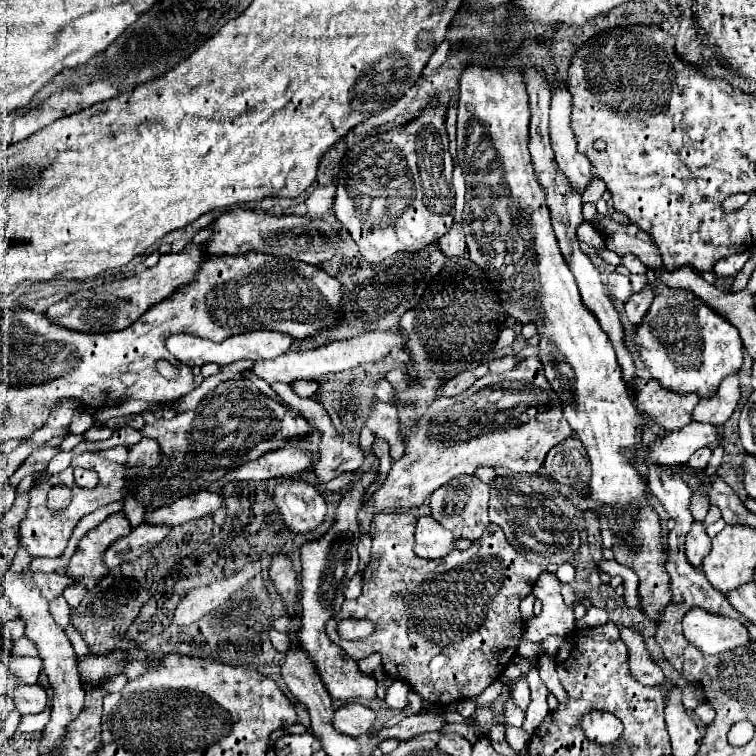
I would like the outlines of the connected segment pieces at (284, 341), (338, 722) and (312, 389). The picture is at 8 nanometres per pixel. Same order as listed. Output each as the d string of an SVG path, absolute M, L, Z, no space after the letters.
M247 332L247 334L237 334L231 336L223 342L213 342L207 338L199 338L193 334L175 334L166 340L167 349L181 362L187 366L203 366L203 364L219 364L227 366L237 360L271 360L275 356L281 356L289 346L293 338L283 334L283 332Z
M347 704L335 712L333 724L339 732L357 738L357 736L369 734L373 730L375 718L377 718L377 714L371 708L367 708L363 704Z
M299 380L295 384L295 392L299 396L305 396L305 398L311 398L315 392L319 392L319 384L317 382L311 382L311 380Z

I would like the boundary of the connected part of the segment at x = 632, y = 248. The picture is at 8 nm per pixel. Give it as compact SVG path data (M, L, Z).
M599 214L599 228L603 228L603 232L607 232L607 248L617 252L619 256L623 254L635 254L641 258L643 264L649 264L657 270L661 270L661 256L659 250L655 248L651 236L647 232L643 232L637 226L623 226L617 224L615 220Z

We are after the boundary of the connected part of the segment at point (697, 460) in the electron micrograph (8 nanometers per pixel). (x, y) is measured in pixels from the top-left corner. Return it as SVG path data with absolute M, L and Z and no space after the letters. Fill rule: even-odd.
M699 448L699 450L695 452L695 456L691 456L691 460L689 460L687 464L689 464L691 468L703 470L703 468L707 468L709 458L711 458L711 448Z

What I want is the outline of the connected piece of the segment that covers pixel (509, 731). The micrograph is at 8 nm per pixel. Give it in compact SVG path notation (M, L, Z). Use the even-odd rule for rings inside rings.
M505 726L505 738L507 738L509 746L511 746L515 752L523 752L523 750L527 748L527 740L529 740L529 734L527 734L523 728Z

